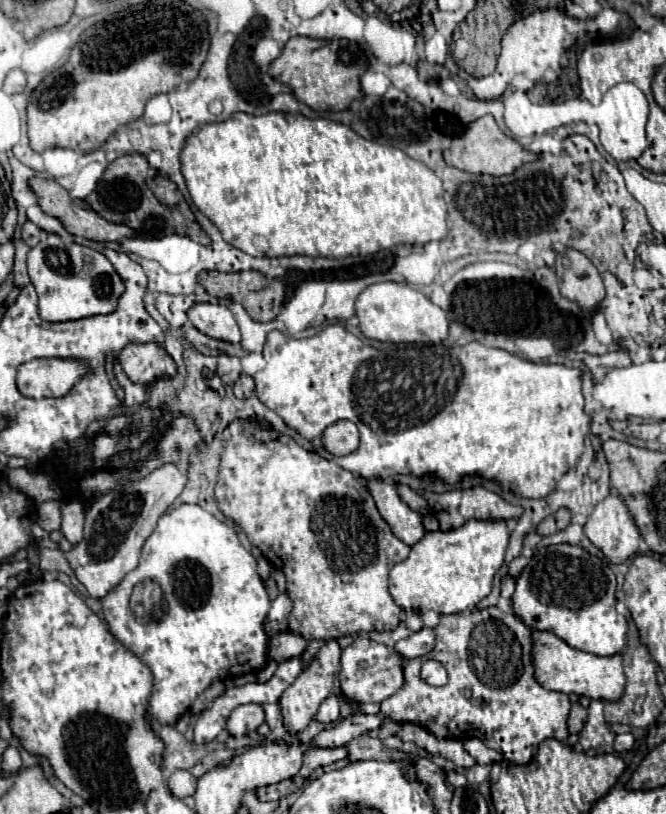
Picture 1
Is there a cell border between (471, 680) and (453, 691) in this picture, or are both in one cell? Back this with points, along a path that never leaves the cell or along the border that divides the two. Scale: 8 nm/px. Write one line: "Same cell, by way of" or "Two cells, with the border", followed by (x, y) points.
Same cell, by way of (453, 688)

